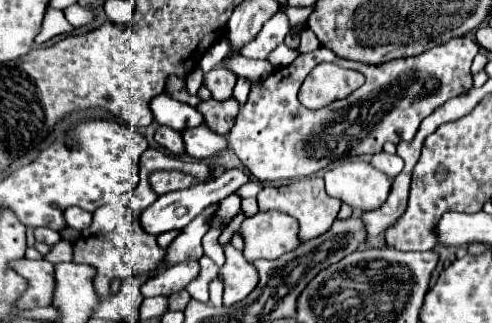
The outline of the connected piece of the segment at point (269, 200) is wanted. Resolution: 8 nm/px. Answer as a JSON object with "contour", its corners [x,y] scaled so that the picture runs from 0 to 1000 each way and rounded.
{"contour":[[[628,548],[628,554],[596,560],[596,567],[575,573],[575,579],[539,573],[539,585],[522,604],[522,622],[526,622],[526,653],[559,647],[559,653],[571,653],[571,659],[600,672],[608,684],[608,746],[612,752],[632,746],[648,728],[657,728],[661,715],[669,715],[669,703],[685,678],[685,659],[689,659],[689,641],[693,641],[689,616],[677,616],[661,598],[652,548]]]}

